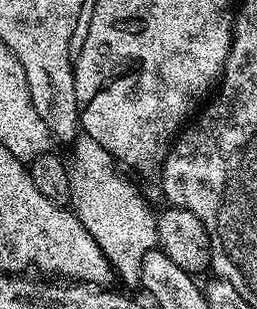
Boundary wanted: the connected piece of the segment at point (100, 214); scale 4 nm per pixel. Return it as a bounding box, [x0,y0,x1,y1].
[68,135,157,284]

